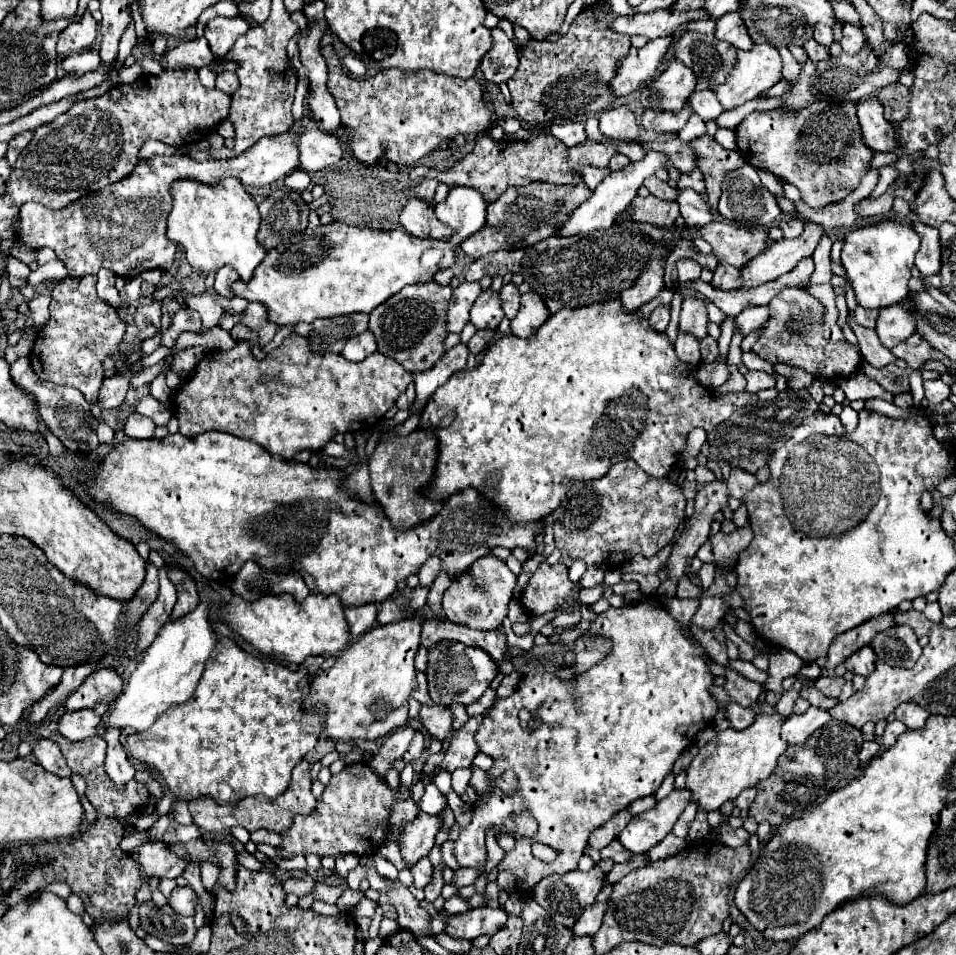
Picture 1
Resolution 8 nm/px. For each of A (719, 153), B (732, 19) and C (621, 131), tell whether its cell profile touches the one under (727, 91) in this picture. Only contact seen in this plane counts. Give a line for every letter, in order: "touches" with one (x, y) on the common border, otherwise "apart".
A: apart
B: touches (747, 50)
C: apart

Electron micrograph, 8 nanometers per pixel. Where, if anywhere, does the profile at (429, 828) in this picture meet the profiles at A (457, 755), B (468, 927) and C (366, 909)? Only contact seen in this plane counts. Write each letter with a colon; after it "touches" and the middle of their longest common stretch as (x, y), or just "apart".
A: apart
B: apart
C: apart

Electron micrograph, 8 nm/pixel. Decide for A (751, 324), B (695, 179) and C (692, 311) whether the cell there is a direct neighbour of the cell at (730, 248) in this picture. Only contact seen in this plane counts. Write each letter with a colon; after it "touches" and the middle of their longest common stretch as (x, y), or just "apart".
A: apart
B: apart
C: apart

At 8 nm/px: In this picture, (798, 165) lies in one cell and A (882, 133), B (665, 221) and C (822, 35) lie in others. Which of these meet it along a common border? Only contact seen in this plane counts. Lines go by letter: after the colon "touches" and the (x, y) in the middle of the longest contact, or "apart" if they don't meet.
A: touches (861, 130)
B: apart
C: apart

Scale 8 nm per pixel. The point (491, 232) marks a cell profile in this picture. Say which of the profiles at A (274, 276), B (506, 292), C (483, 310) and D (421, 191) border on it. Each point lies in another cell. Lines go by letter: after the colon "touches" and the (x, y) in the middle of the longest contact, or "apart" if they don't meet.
A: touches (479, 229)
B: apart
C: apart
D: apart

